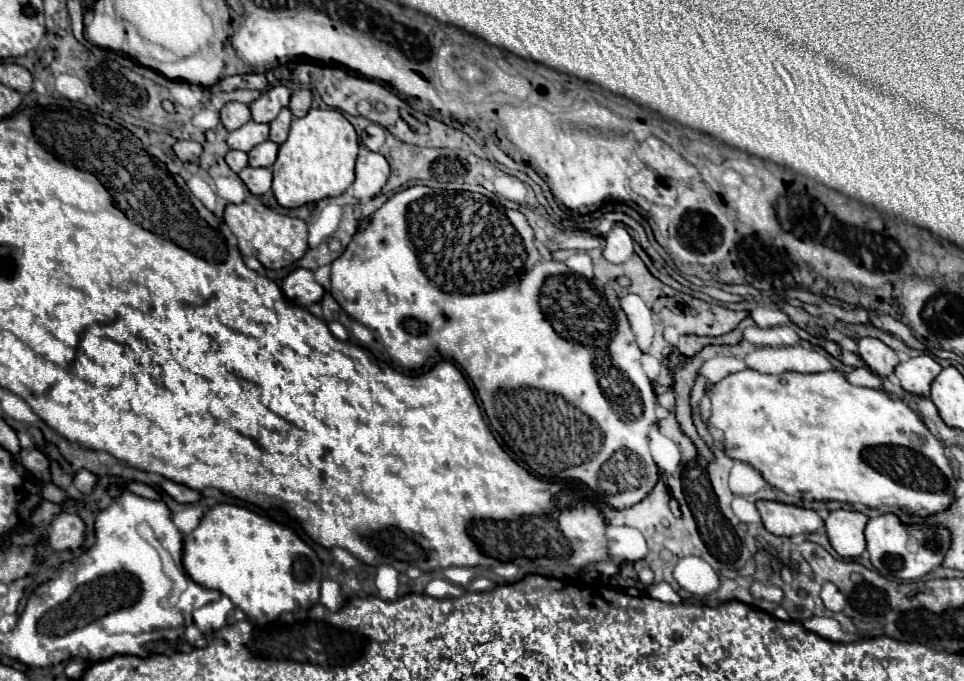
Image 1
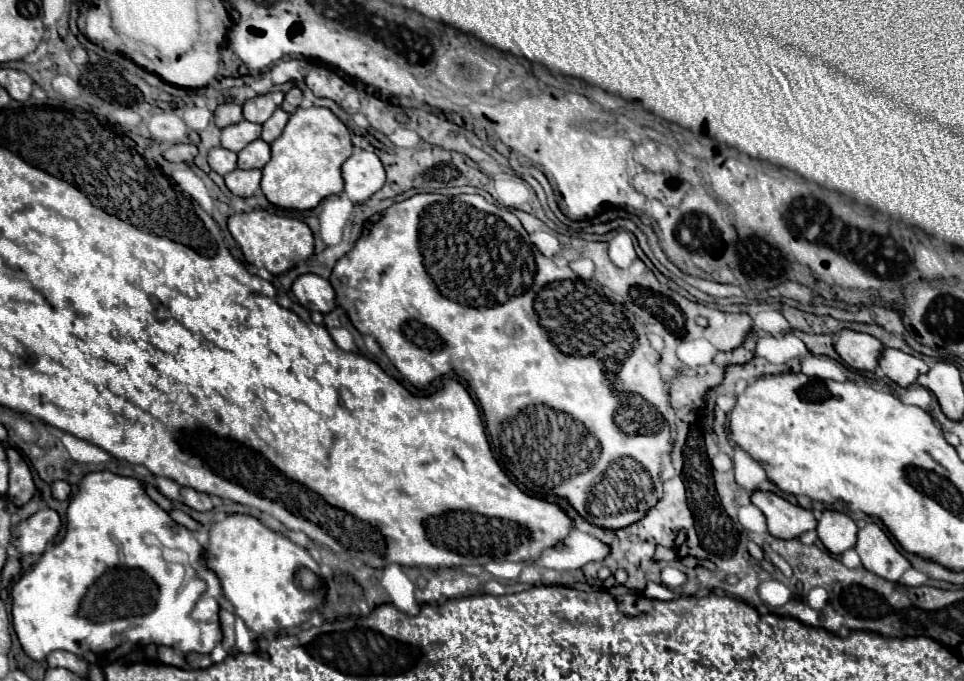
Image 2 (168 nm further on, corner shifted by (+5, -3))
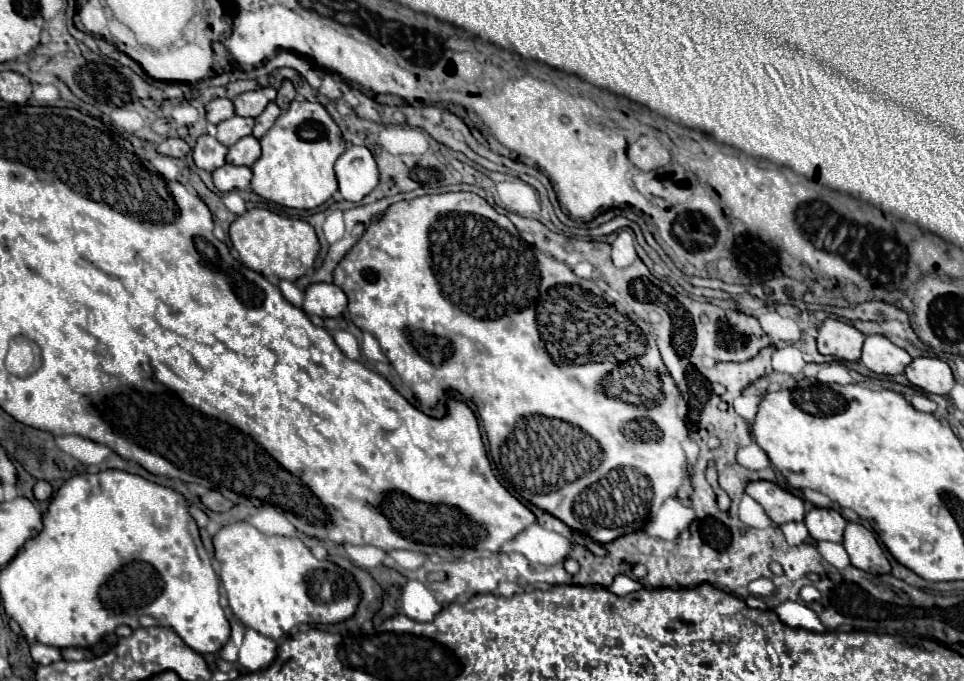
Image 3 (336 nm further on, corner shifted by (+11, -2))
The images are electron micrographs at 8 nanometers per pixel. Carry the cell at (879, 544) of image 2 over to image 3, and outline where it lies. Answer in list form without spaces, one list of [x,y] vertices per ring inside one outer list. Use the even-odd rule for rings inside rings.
[[[848,522],[844,530],[844,540],[842,546],[846,548],[852,566],[870,572],[870,574],[888,574],[890,572],[890,562],[884,556],[880,544],[876,542],[874,534],[864,528],[862,524]]]

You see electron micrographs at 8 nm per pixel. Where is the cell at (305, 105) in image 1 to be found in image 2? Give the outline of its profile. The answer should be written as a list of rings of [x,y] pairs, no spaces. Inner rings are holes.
[[[292,87],[288,93],[286,93],[286,97],[284,97],[284,103],[280,105],[286,113],[294,113],[298,107],[300,107],[300,101],[302,101],[302,91],[298,89],[298,87]]]

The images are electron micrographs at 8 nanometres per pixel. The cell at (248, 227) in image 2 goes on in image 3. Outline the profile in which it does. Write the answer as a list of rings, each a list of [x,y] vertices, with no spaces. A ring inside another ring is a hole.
[[[252,208],[238,216],[230,226],[230,240],[248,268],[264,274],[266,278],[276,276],[290,282],[302,278],[306,270],[314,266],[320,252],[320,242],[308,222],[290,220],[289,217],[274,214],[264,208]]]

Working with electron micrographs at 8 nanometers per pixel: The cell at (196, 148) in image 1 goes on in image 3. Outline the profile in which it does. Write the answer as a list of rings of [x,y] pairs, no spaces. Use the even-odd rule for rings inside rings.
[[[166,138],[158,144],[158,152],[172,158],[184,158],[190,152],[190,146],[182,138]]]

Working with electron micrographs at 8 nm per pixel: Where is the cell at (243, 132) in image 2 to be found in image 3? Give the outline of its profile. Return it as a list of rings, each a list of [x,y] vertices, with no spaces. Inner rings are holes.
[[[232,116],[224,122],[218,124],[218,134],[216,140],[222,142],[224,146],[232,146],[234,142],[238,142],[240,138],[252,134],[254,128],[254,120],[252,118],[242,118],[242,116]]]

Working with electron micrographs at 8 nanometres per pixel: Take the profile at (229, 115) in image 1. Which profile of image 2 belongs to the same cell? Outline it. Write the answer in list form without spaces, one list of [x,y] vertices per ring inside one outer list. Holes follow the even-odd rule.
[[[222,103],[216,107],[214,111],[214,123],[224,129],[224,127],[230,127],[234,123],[240,123],[244,117],[242,117],[242,107],[236,105],[236,103]]]

